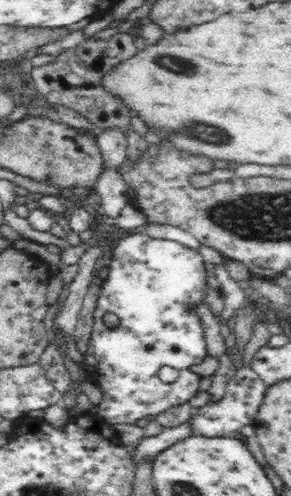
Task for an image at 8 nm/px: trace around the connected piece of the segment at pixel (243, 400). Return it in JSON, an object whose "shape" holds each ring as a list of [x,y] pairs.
{"shape":[[[250,366],[238,367],[234,377],[228,381],[223,396],[216,402],[209,401],[207,404],[195,408],[191,416],[191,426],[194,435],[218,437],[237,436],[238,430],[250,425],[258,415],[258,409],[266,395],[267,386]]]}

